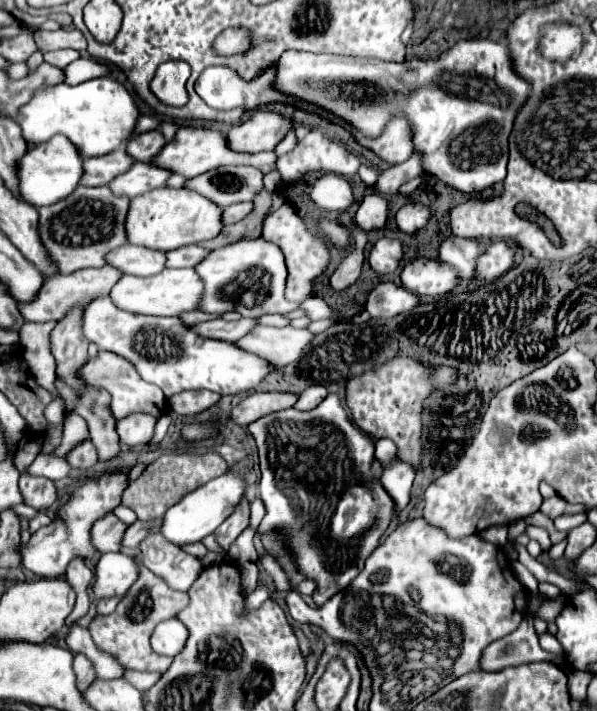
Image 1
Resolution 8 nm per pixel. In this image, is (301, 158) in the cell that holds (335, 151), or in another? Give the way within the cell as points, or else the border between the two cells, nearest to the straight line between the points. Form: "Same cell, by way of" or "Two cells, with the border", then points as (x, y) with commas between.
Same cell, by way of (325, 157), (311, 152)

